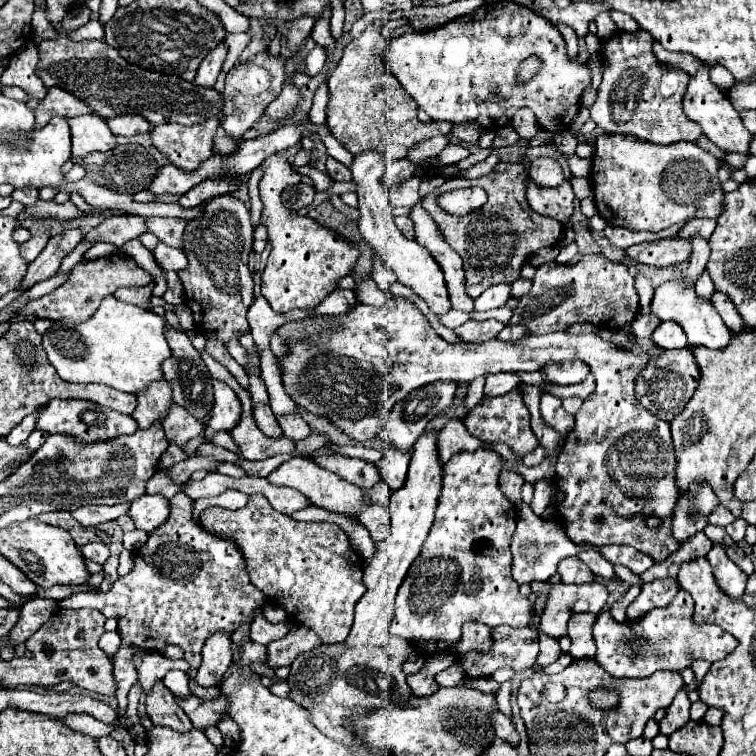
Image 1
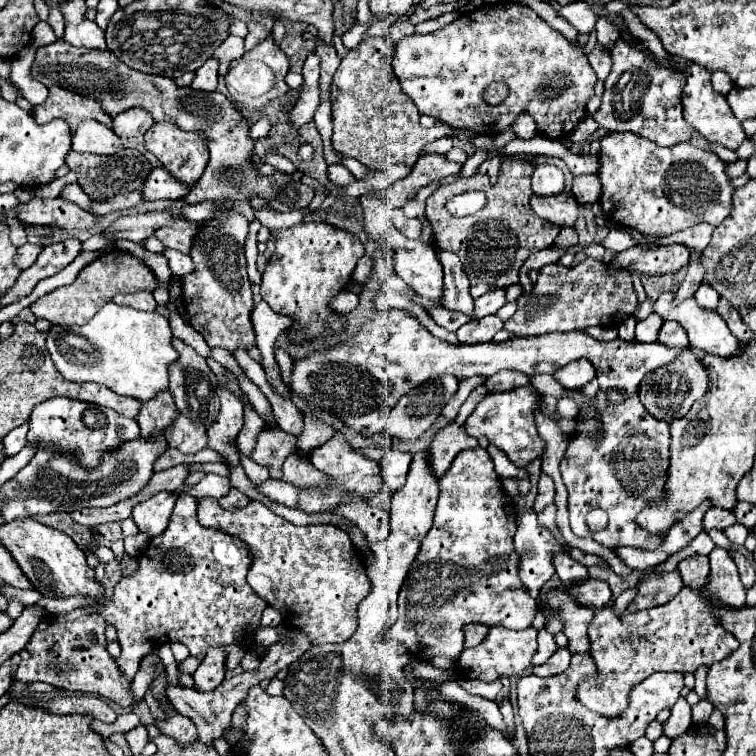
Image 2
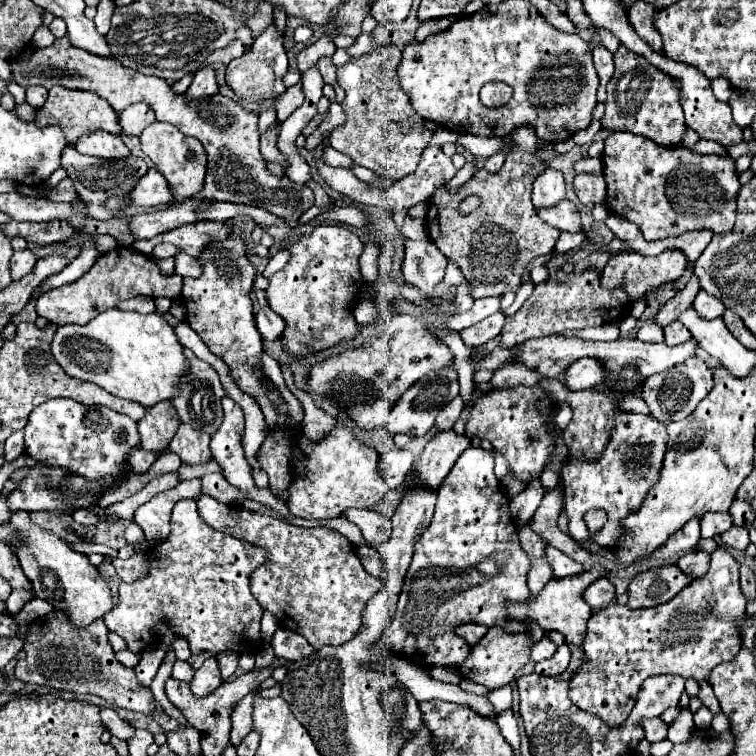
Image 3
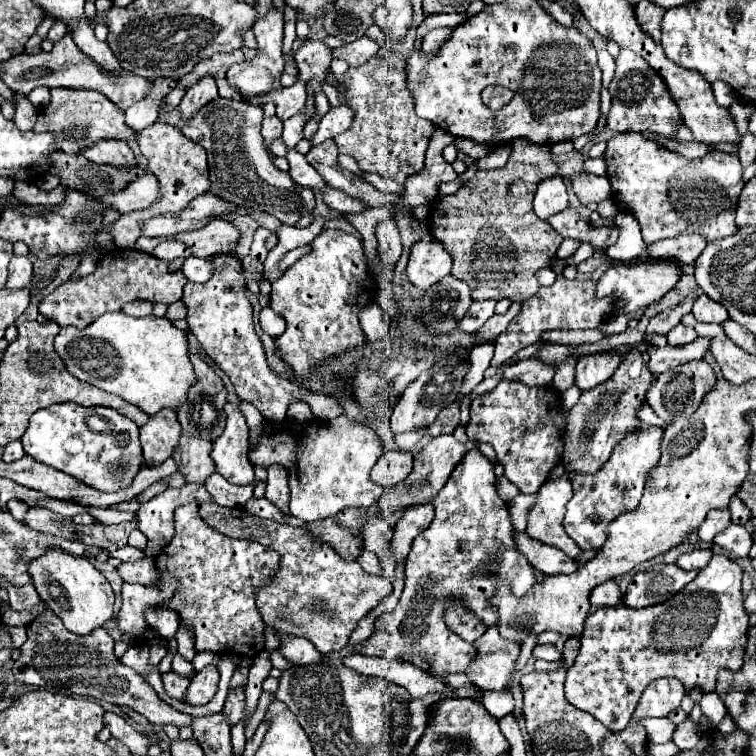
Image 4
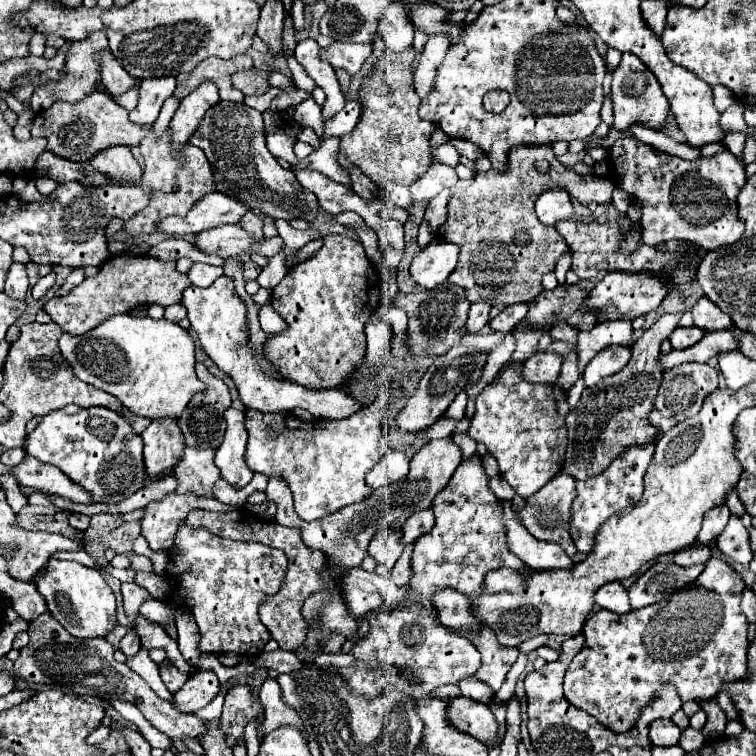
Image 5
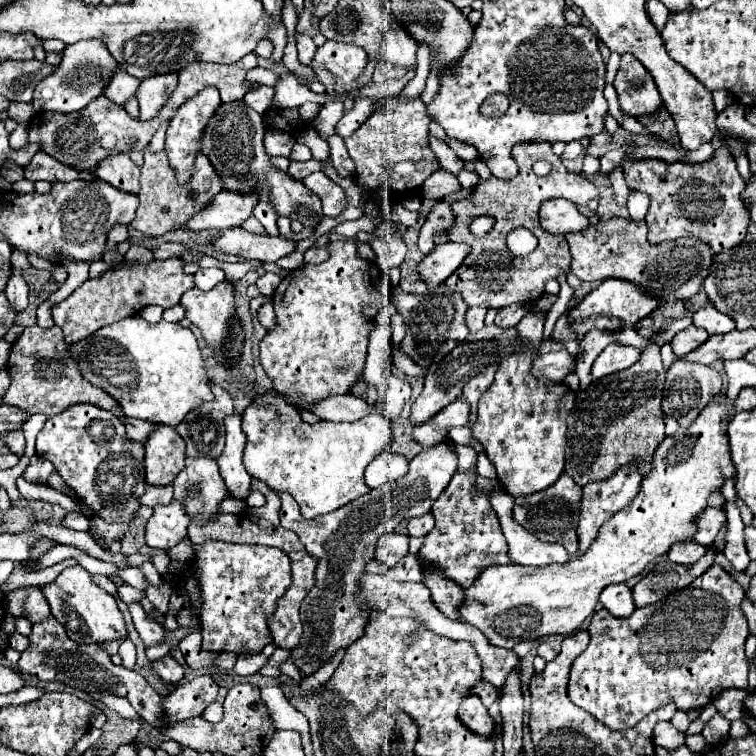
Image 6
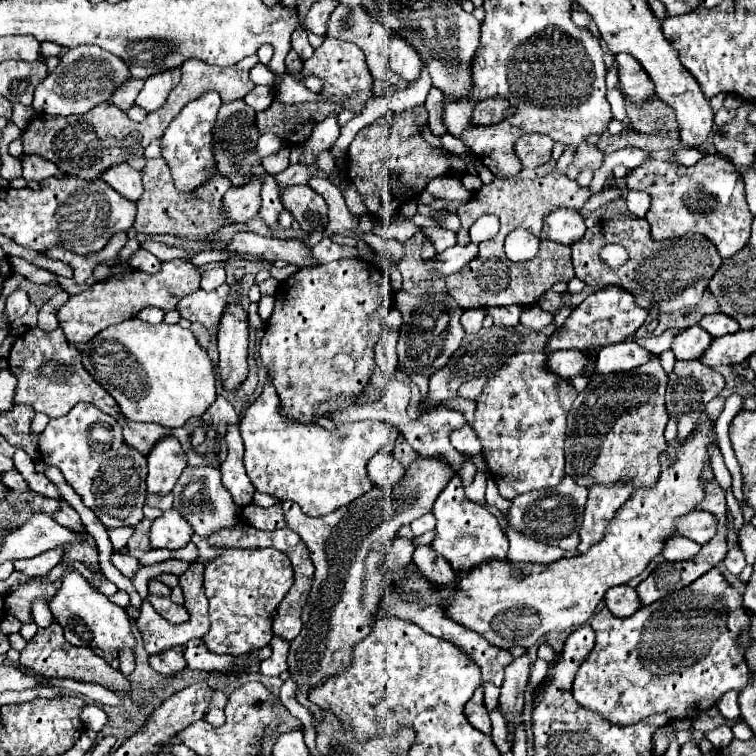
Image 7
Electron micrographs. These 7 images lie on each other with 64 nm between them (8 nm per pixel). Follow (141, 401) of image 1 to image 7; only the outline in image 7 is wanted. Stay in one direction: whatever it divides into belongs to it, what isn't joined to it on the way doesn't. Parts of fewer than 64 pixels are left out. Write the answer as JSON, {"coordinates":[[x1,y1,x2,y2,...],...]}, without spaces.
{"coordinates":[[172,434,160,438,146,458,148,458,146,486,148,492,154,494,168,494,174,488,176,480,180,478,180,472,188,464,180,442]]}

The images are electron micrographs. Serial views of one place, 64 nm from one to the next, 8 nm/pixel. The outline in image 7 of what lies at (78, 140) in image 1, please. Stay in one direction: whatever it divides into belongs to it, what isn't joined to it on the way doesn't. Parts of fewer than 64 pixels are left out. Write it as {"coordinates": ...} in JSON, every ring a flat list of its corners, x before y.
{"coordinates":[[122,162,122,164,114,164,110,166,108,170,104,170,100,174,100,178,110,184,116,192,124,194,124,198,136,202,140,198,140,192,142,192,142,178,140,178,140,172,134,170,132,166,128,166,128,162]]}

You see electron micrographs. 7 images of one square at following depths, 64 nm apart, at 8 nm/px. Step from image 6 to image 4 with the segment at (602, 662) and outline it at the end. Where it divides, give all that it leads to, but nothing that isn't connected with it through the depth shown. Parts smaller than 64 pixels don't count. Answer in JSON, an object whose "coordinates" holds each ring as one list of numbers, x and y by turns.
{"coordinates":[[714,554,708,568,698,572,698,576,686,584,674,598,632,610,624,604,620,606,604,606,598,608,594,614,588,616,584,634,580,636,580,654,572,668,568,668,566,676,566,698,572,706,592,714,610,730,624,730,636,704,640,700,640,692,656,678,668,676,678,678,684,682,686,690,692,686,700,686,704,692,714,690,716,672,720,668,740,668,744,658,744,644,746,644,746,630,748,630,748,614,744,612,744,596,740,588,742,568,726,554]]}

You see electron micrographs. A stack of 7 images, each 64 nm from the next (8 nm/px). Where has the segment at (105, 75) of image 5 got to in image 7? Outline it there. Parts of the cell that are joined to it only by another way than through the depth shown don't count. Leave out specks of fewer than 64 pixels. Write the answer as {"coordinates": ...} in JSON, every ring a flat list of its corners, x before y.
{"coordinates":[[128,78,124,84,120,84,120,86,114,90,114,94,112,94,110,102,112,102,112,104,116,104,120,110,124,110,124,112,126,112,126,110,134,104,134,100,136,100,136,96,138,96,138,92,140,92,142,84,144,84,144,80]]}

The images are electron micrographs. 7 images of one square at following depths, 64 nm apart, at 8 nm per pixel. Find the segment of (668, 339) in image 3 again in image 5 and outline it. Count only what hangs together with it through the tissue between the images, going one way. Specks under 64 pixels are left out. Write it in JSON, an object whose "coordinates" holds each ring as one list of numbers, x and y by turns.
{"coordinates":[[678,326,678,328,670,334,670,342,672,342,672,348,682,350,682,348,688,348,688,346,696,344,702,336,704,336,704,330,696,328,696,326,690,326,690,328,680,328,680,326]]}

